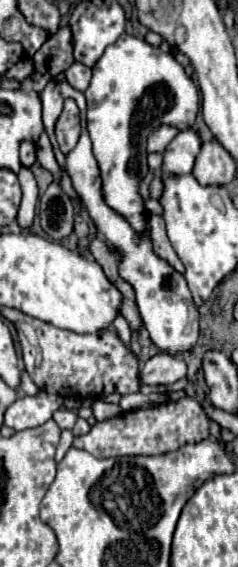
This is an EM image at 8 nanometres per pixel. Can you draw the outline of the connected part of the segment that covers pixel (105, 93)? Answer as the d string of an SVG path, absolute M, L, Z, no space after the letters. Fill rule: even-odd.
M122 34L106 48L92 68L90 86L84 92L87 100L87 130L94 142L94 156L102 172L104 200L120 212L138 232L146 228L146 208L138 194L138 182L146 176L144 140L160 124L186 130L194 124L200 110L198 88L176 60L174 52L162 52L146 40Z

